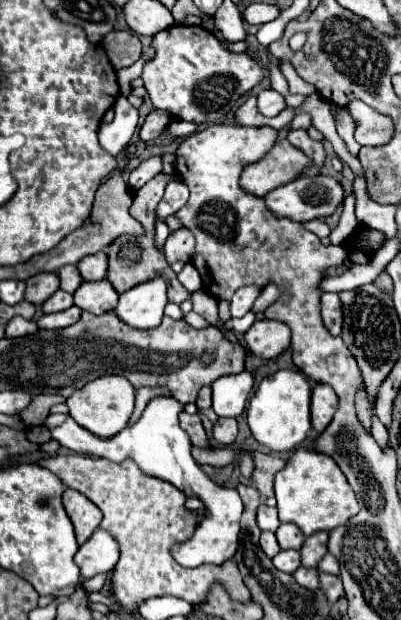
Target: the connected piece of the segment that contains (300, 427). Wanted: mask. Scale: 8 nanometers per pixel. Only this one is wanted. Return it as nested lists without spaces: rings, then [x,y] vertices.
[[[284,369],[264,377],[248,405],[248,425],[252,429],[254,439],[274,453],[292,451],[294,447],[298,447],[312,429],[310,393],[312,393],[312,387],[300,371]]]

